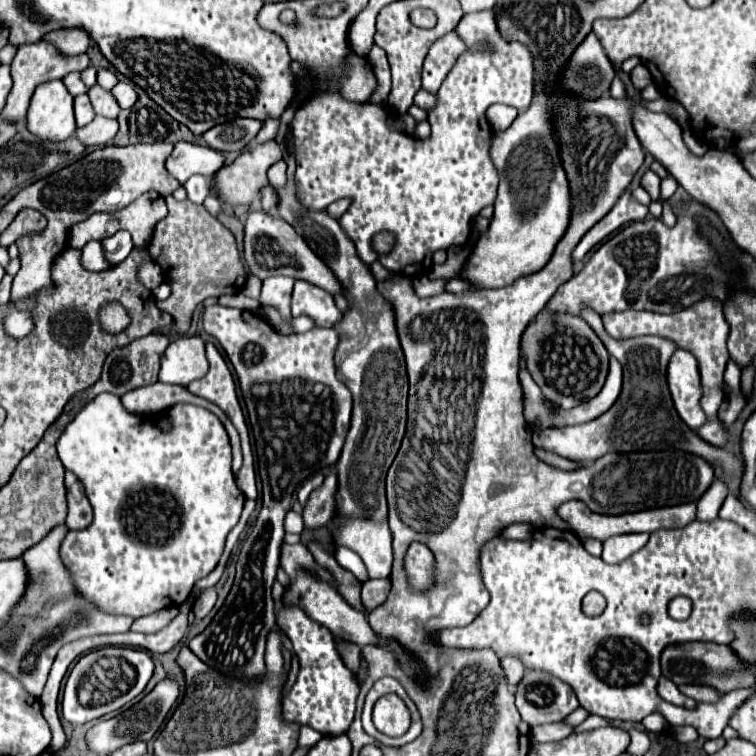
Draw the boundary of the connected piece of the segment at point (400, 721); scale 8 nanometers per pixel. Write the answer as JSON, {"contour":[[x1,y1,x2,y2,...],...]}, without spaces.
{"contour":[[395,694,379,698,373,710,373,722,377,724,377,730,387,736,403,736,411,724,405,702]]}

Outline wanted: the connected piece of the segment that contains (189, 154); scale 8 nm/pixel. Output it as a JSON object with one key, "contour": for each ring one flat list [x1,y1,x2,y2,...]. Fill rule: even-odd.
{"contour":[[177,142,173,154,167,158,167,170,185,184,191,174,213,176,225,162,225,156,209,146,199,146,191,142]]}

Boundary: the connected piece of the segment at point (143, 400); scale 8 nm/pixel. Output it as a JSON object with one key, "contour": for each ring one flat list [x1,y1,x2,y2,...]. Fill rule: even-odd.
{"contour":[[155,382,155,384,147,384,147,386,141,386,141,388,135,388,135,390,127,392,121,400,123,400,125,408,135,412,135,414,157,414,157,412,163,412,163,410,171,408,177,402,189,402,189,404,197,404,197,406,203,406,203,408,211,410,213,414,219,416,221,424,225,426,225,430,229,434,231,452,233,452,233,460,231,460,233,472,237,472,241,468,243,456,241,456,241,446,239,446,239,434,237,434,235,426,231,424,231,420,225,416,225,412,219,406,191,394,185,386]]}

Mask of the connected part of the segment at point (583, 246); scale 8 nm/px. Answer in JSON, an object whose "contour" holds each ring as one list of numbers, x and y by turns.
{"contour":[[625,192,625,194,617,200,617,204,611,208,611,212,609,212,603,220,599,220,599,222,581,238,581,242,579,242,577,248,573,250,573,260,583,260,585,254,587,254,595,244,599,244,603,238,610,236,611,232,615,232,615,230,621,228,623,224,643,220,643,218,647,216,647,212,649,212,647,206,639,204,639,202,631,196,631,192]]}

